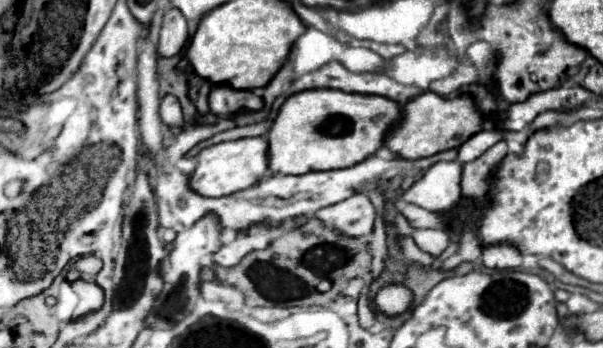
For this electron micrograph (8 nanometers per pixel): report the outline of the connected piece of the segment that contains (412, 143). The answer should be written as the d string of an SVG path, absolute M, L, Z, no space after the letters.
M425 92L417 96L415 100L403 104L403 120L397 128L389 130L385 138L385 146L397 152L401 158L417 160L425 156L433 156L443 150L459 148L465 140L469 140L473 134L489 128L483 112L479 110L477 102L469 94L461 94L453 100L441 98L433 92Z

